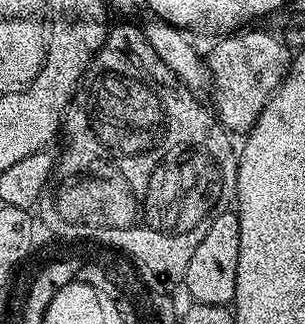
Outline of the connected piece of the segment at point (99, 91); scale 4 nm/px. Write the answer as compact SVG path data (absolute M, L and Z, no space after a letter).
M113 25L63 117L64 151L55 159L42 205L46 230L92 236L124 246L136 254L154 283L167 284L184 277L194 248L216 217L229 210L236 196L238 150L232 147L233 135L198 99L159 59L139 25Z

